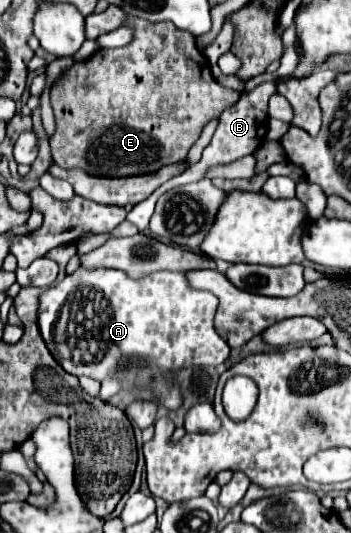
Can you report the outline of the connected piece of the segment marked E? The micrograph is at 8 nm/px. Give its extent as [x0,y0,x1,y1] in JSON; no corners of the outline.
[51,16,239,178]

